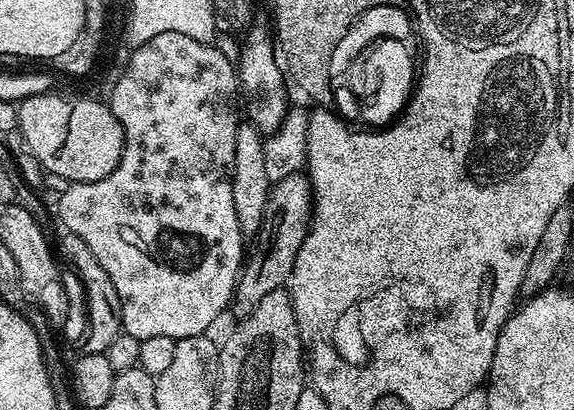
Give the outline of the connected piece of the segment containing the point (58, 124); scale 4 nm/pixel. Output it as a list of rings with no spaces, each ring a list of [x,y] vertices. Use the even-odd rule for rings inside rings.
[[[57,94],[27,97],[18,104],[20,113],[19,135],[24,137],[34,158],[38,158],[45,173],[61,176],[64,182],[101,180],[118,166],[124,149],[124,131],[111,107],[100,100],[63,100]]]

